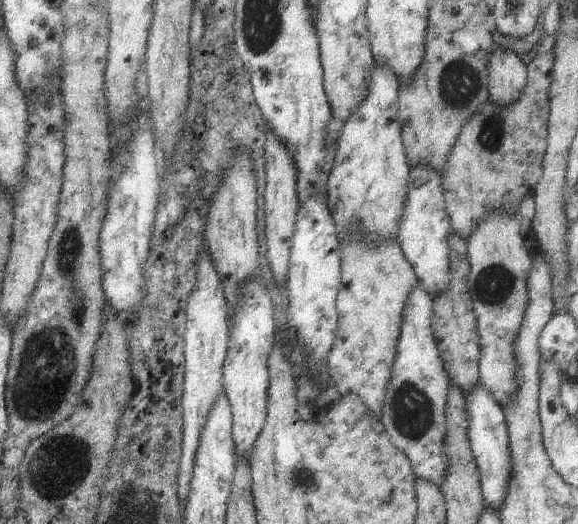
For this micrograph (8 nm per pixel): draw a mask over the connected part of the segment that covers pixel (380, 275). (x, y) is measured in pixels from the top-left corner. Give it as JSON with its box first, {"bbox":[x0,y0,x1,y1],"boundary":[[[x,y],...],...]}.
{"bbox":[327,227,419,422],"boundary":[[[351,227],[342,246],[341,279],[344,284],[338,292],[337,300],[340,326],[338,326],[337,341],[327,358],[328,373],[342,398],[351,395],[361,398],[373,417],[382,422],[389,382],[393,376],[393,364],[397,357],[397,344],[405,317],[405,308],[413,290],[419,285],[419,278],[398,241],[389,241],[370,247],[363,242],[359,231]]]}

